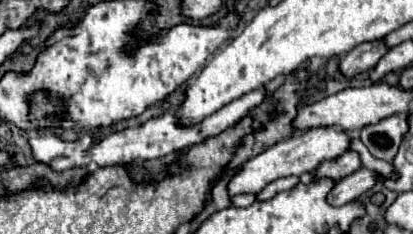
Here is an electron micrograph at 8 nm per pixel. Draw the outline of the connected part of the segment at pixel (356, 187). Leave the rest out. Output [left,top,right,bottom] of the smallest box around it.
[327,167,379,205]

